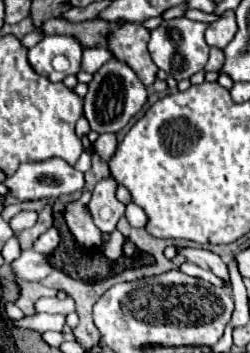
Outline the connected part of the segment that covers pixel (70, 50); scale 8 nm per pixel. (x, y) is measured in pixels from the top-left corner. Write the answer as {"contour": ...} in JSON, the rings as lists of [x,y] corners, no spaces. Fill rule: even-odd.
{"contour":[[[53,34],[53,36],[45,36],[39,44],[35,44],[29,50],[29,64],[37,74],[49,78],[51,82],[63,82],[65,76],[77,74],[81,70],[81,54],[83,54],[83,46],[75,36]],[[55,56],[65,56],[69,60],[69,68],[65,72],[53,70],[51,62]]]}

